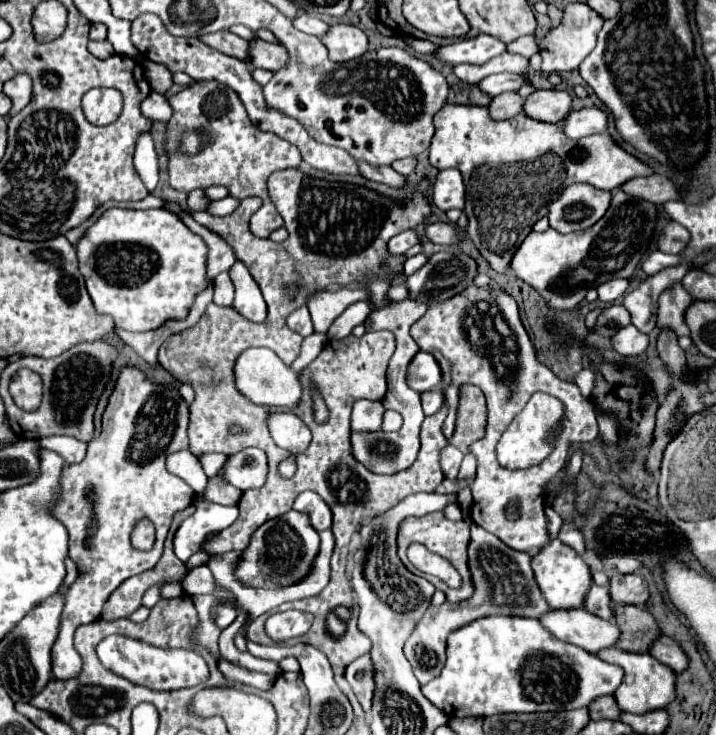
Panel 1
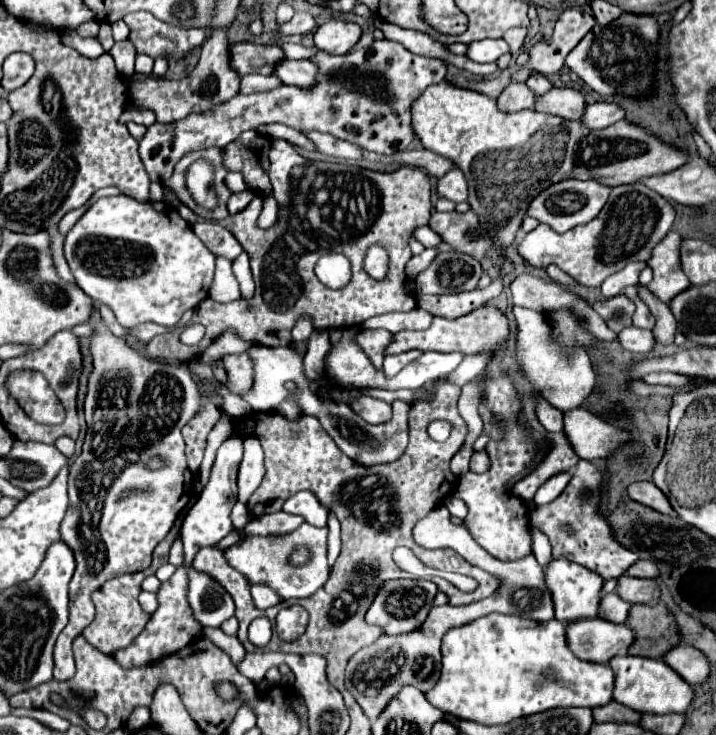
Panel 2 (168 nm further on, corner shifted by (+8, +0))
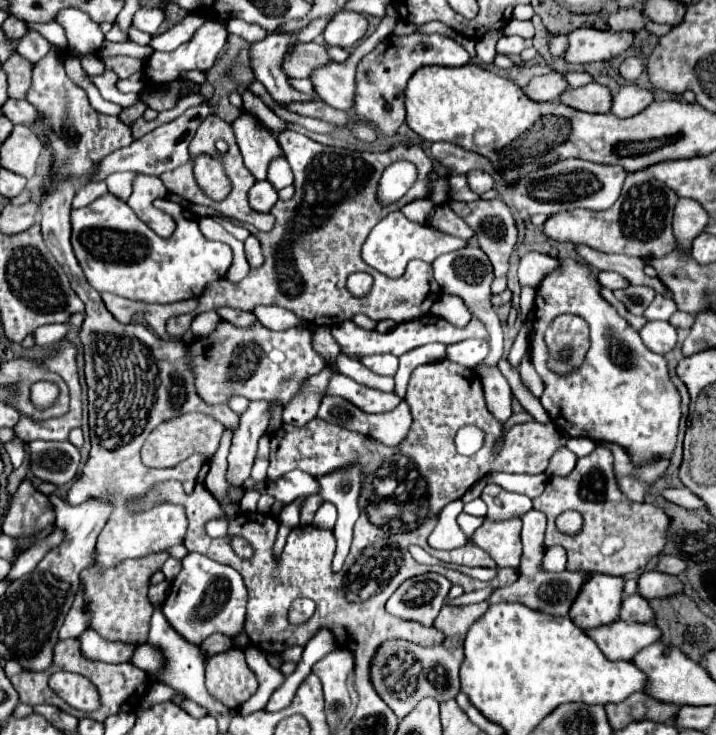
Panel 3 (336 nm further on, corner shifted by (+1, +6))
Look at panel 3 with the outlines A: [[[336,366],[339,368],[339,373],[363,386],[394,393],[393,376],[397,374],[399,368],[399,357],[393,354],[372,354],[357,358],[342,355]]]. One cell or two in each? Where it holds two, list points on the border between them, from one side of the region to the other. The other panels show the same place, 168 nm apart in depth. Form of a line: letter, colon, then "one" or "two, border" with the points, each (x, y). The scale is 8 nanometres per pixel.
A: two, border (356, 358), (371, 371), (379, 375), (392, 377)

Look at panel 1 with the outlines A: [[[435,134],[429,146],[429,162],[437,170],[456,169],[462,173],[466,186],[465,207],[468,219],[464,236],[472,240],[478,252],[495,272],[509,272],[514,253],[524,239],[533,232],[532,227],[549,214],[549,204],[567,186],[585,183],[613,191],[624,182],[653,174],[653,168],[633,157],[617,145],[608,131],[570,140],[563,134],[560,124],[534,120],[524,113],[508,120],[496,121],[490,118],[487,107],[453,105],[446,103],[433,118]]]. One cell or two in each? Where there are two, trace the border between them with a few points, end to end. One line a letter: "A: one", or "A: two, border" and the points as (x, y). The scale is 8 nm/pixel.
A: one

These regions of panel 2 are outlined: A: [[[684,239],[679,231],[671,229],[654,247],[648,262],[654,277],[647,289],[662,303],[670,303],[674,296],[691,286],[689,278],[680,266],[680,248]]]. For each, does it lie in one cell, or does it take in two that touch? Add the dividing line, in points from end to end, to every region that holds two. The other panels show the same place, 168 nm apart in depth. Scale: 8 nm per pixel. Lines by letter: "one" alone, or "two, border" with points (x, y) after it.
A: one

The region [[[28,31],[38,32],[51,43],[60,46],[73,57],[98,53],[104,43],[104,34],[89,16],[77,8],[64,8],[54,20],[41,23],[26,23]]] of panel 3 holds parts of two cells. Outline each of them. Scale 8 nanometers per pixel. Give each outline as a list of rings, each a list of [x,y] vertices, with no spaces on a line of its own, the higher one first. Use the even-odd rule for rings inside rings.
[[[72,7],[64,8],[54,19],[65,29],[69,45],[67,54],[79,57],[98,53],[104,43],[104,34],[88,12]]]
[[[51,20],[50,22],[41,22],[41,23],[26,23],[28,31],[38,32],[51,43],[56,46],[60,46],[65,51],[68,50],[68,38],[66,38],[65,29],[56,22],[56,20]]]

